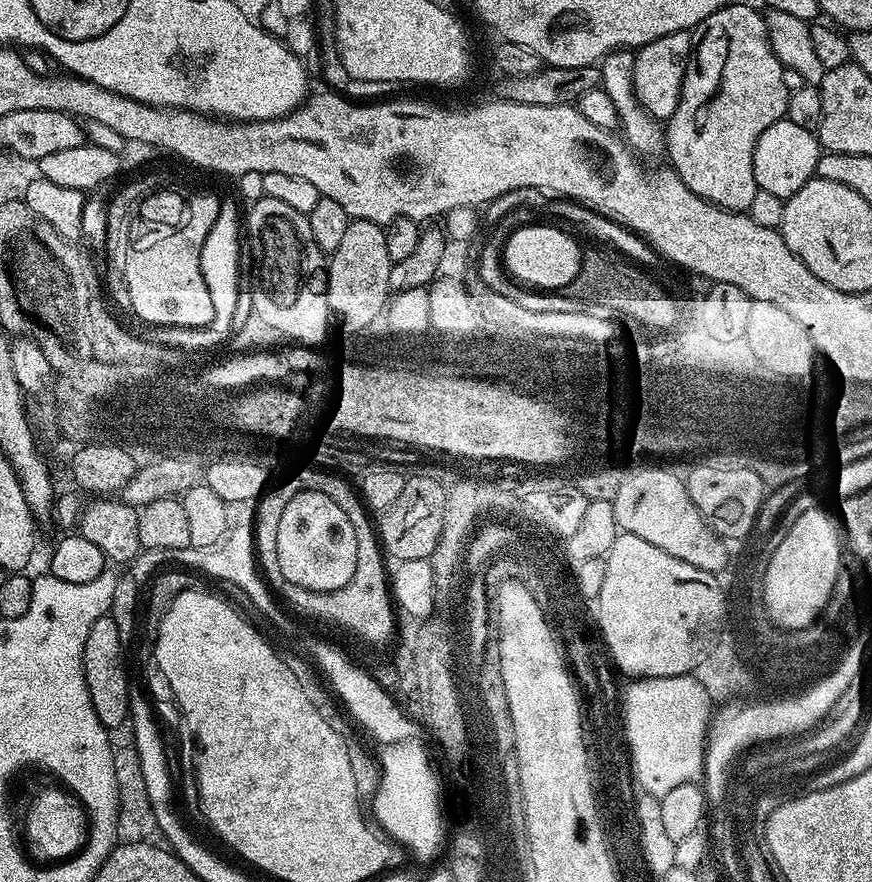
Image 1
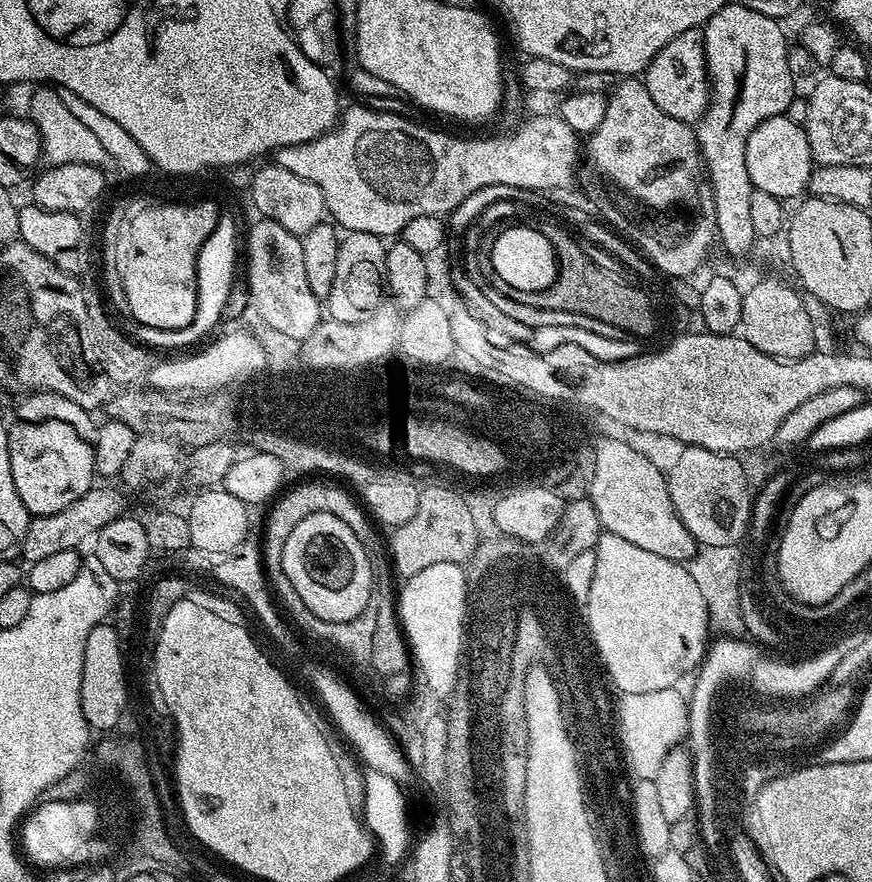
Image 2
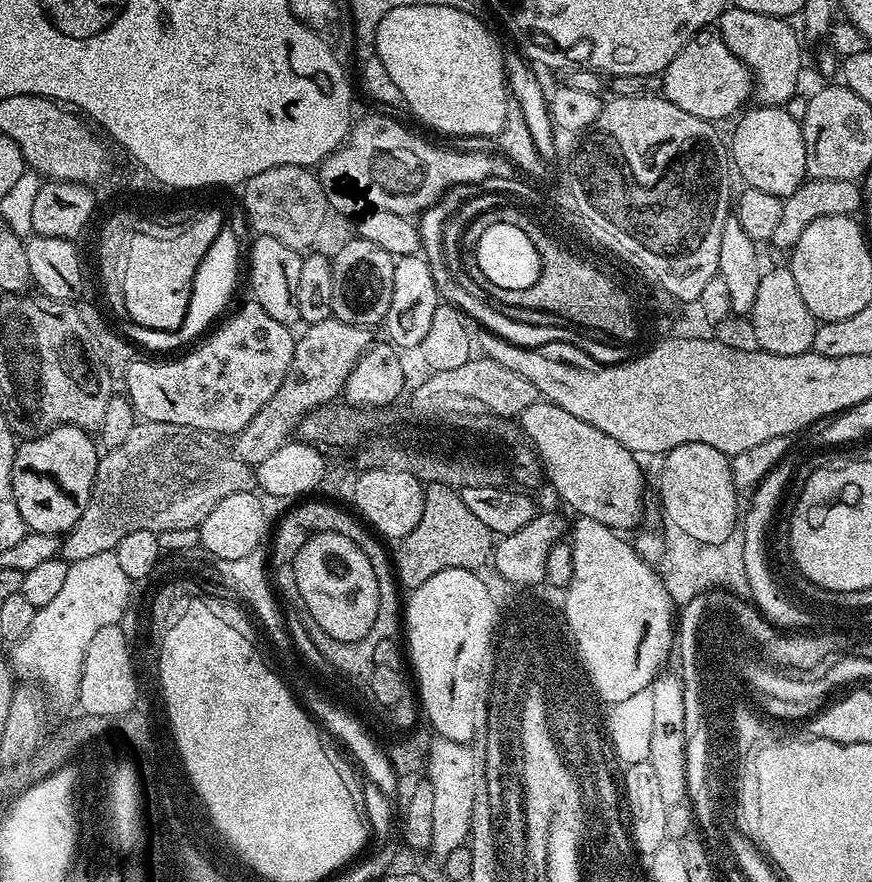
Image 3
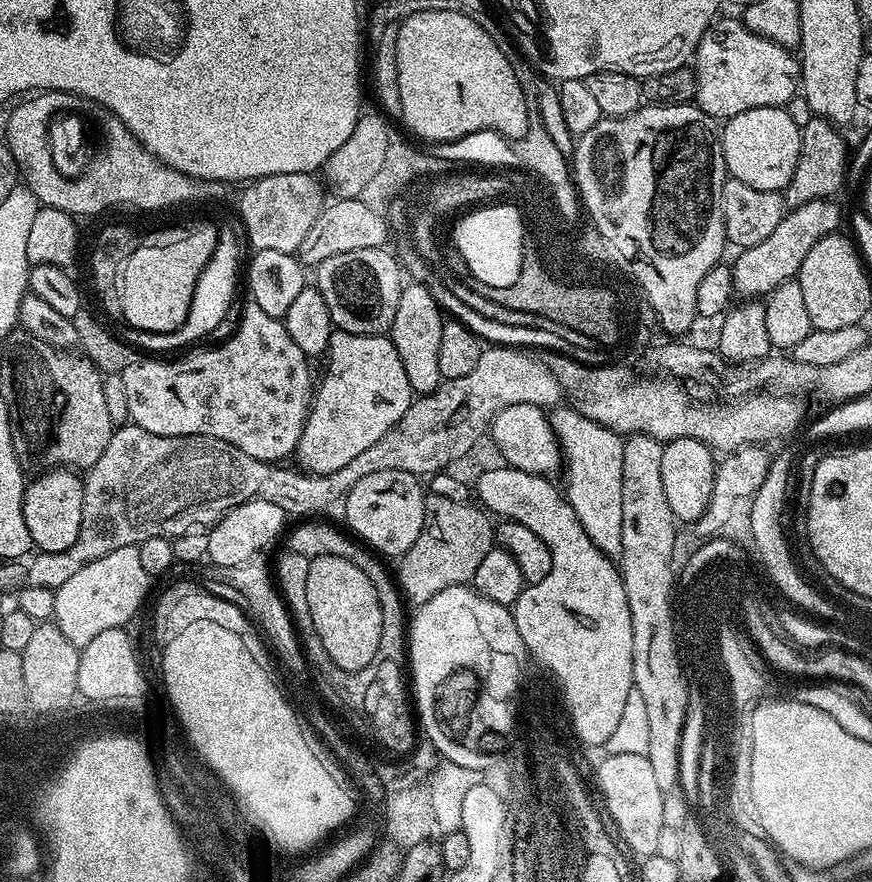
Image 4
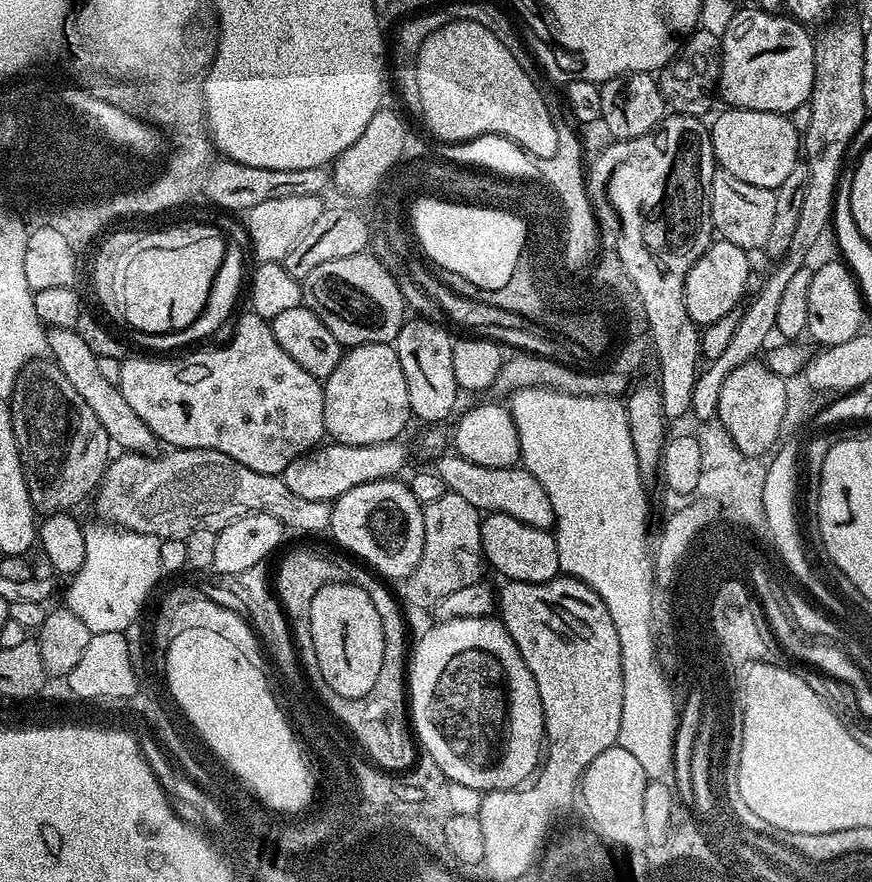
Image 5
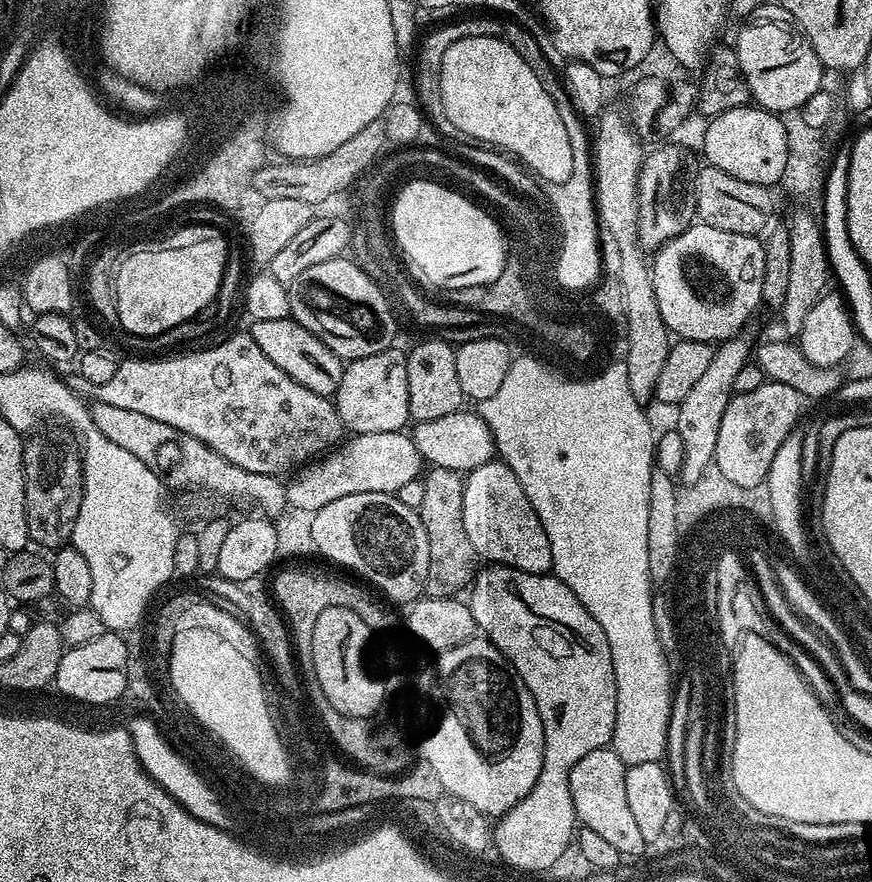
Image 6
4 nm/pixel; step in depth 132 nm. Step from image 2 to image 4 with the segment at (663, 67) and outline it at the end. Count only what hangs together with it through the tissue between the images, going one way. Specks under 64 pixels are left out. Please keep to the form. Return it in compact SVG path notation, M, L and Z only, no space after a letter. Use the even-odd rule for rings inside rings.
M717 19L705 30L694 53L696 74L695 105L717 122L727 122L732 116L755 108L779 108L787 105L791 96L797 95L800 86L800 62L789 49L773 40L754 34L745 26L743 19Z

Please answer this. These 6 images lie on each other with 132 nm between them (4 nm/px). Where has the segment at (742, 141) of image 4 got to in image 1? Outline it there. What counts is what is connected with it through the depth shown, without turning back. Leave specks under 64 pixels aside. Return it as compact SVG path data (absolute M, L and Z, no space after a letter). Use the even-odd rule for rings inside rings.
M786 118L774 122L774 126L766 126L766 130L762 130L762 138L758 138L754 146L754 182L757 189L778 194L778 198L787 200L816 176L821 155L822 149L816 132L802 130L802 126L794 126L794 122Z

